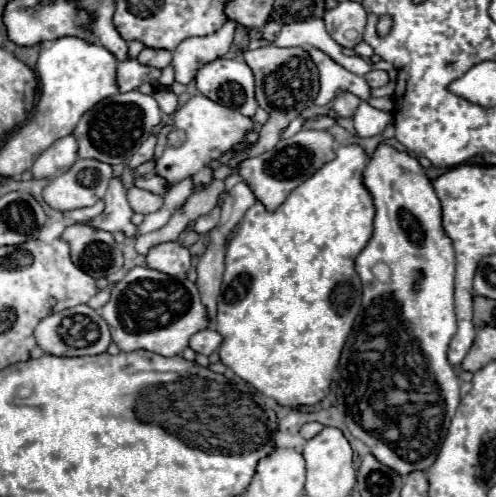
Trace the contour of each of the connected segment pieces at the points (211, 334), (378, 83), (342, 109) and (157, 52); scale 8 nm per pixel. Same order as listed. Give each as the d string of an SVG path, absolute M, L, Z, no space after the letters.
M203 329L203 331L199 331L199 333L195 333L195 335L191 337L189 347L195 349L197 353L211 355L213 351L219 349L221 343L223 343L223 337L221 337L215 329Z
M371 69L367 75L365 75L367 83L371 87L383 87L387 81L389 81L389 73L387 71L379 71L379 69Z
M341 91L335 95L333 99L333 111L339 115L339 117L353 117L355 109L359 107L361 99L349 91Z
M145 47L139 57L137 57L139 63L143 65L149 65L149 67L157 67L157 69L163 69L171 63L171 51L167 49L151 49L151 47Z

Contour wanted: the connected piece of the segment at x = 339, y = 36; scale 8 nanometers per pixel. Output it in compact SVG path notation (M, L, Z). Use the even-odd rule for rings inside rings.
M343 1L337 3L335 9L329 9L323 17L327 33L347 49L353 49L363 39L363 27L365 27L365 9L361 3L355 1Z

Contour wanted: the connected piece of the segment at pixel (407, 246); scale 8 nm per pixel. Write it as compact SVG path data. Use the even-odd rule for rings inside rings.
M379 145L375 155L371 157L365 173L365 185L367 189L371 191L373 195L373 201L375 201L375 209L377 209L377 215L375 215L375 231L373 231L373 237L371 241L367 243L367 247L357 255L355 259L355 269L361 277L361 283L363 283L363 301L361 301L361 309L359 309L359 315L353 323L353 331L343 347L343 353L341 353L341 361L339 361L339 381L337 381L337 401L345 407L345 423L351 431L351 435L359 441L363 441L371 453L379 459L379 463L391 467L393 471L397 471L399 475L409 475L413 471L427 471L435 459L437 459L437 453L441 449L441 443L447 435L447 427L457 411L457 405L461 401L461 395L459 395L459 377L455 373L455 369L449 365L447 361L447 347L457 331L457 323L455 323L455 253L453 253L453 245L451 245L451 239L447 237L447 233L443 231L443 223L441 223L441 201L431 185L431 181L427 179L425 175L425 169L421 167L421 163L409 155L409 153L401 153L389 145ZM377 263L385 263L389 269L391 269L391 275L389 275L389 283L379 283L373 275L373 265Z

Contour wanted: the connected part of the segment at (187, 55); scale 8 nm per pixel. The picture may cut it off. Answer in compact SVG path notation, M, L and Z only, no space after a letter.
M225 23L213 35L189 37L181 41L173 51L173 63L171 63L175 69L175 81L187 85L205 63L223 57L231 47L233 35L235 27L231 27L231 23Z

